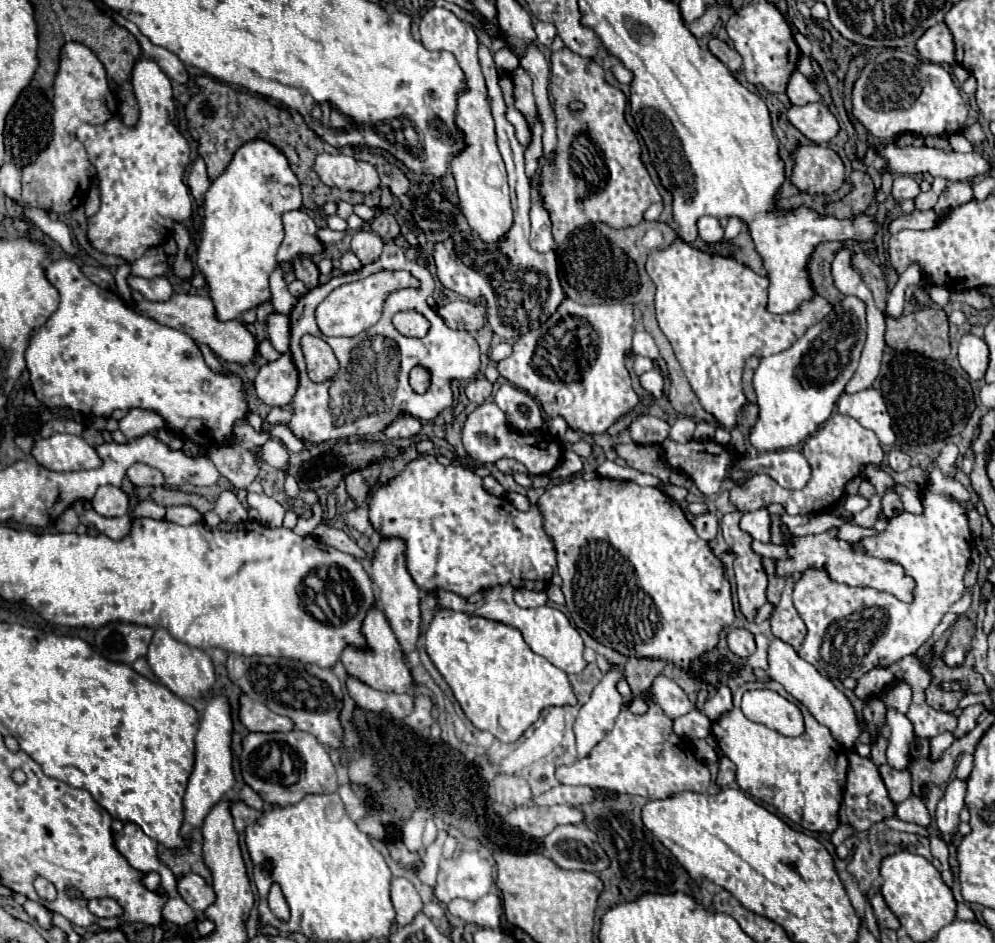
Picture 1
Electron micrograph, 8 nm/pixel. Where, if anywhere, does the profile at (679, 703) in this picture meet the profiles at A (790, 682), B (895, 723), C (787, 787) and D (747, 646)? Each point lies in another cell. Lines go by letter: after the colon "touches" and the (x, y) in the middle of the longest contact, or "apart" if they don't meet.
A: apart
B: apart
C: apart
D: apart

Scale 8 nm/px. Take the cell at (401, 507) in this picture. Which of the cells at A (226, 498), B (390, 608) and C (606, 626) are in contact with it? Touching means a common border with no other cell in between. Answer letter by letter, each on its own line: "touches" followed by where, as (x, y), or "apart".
A: apart
B: touches (405, 560)
C: touches (549, 535)

